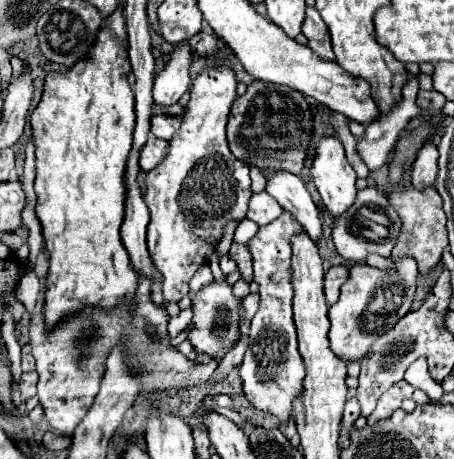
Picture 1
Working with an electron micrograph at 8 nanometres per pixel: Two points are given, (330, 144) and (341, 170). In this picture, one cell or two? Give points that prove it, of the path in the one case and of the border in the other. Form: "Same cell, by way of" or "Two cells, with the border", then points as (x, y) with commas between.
Same cell, by way of (336, 161)

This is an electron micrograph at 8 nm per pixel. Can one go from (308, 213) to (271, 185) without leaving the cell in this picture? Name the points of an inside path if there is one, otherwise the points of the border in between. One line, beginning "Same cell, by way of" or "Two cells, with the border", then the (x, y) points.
Same cell, by way of (309, 208)

